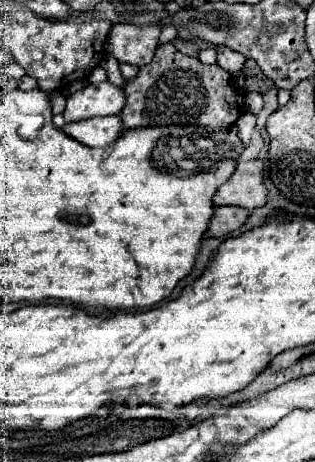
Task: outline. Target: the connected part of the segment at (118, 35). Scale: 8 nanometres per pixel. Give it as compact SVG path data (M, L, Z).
M117 23L109 31L105 49L121 63L143 67L153 59L155 47L159 43L159 33L161 29L157 27L135 27Z

